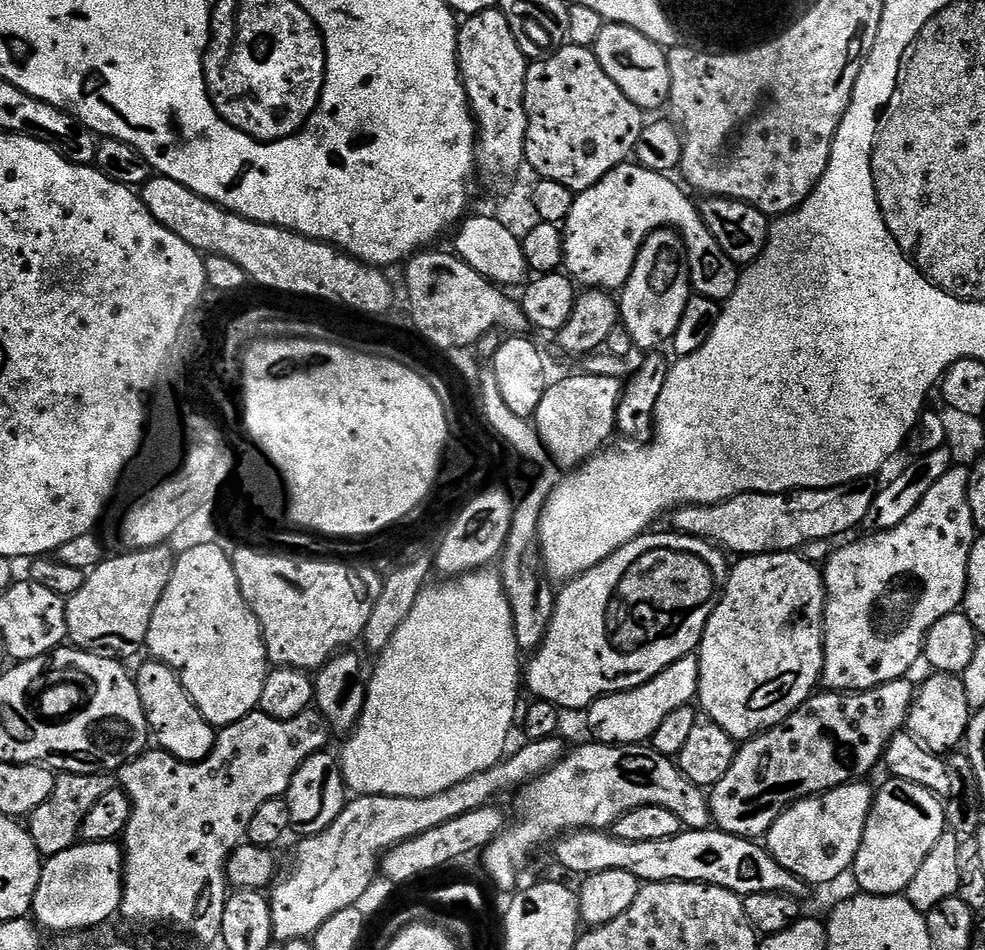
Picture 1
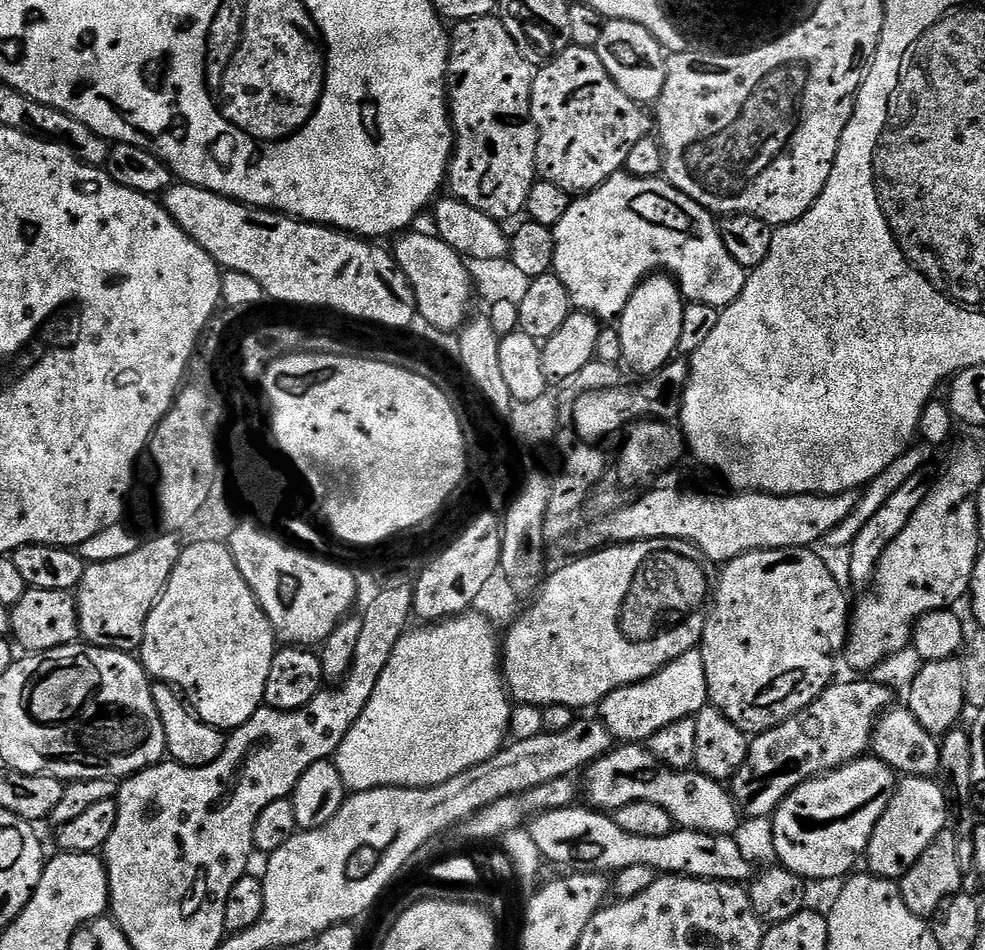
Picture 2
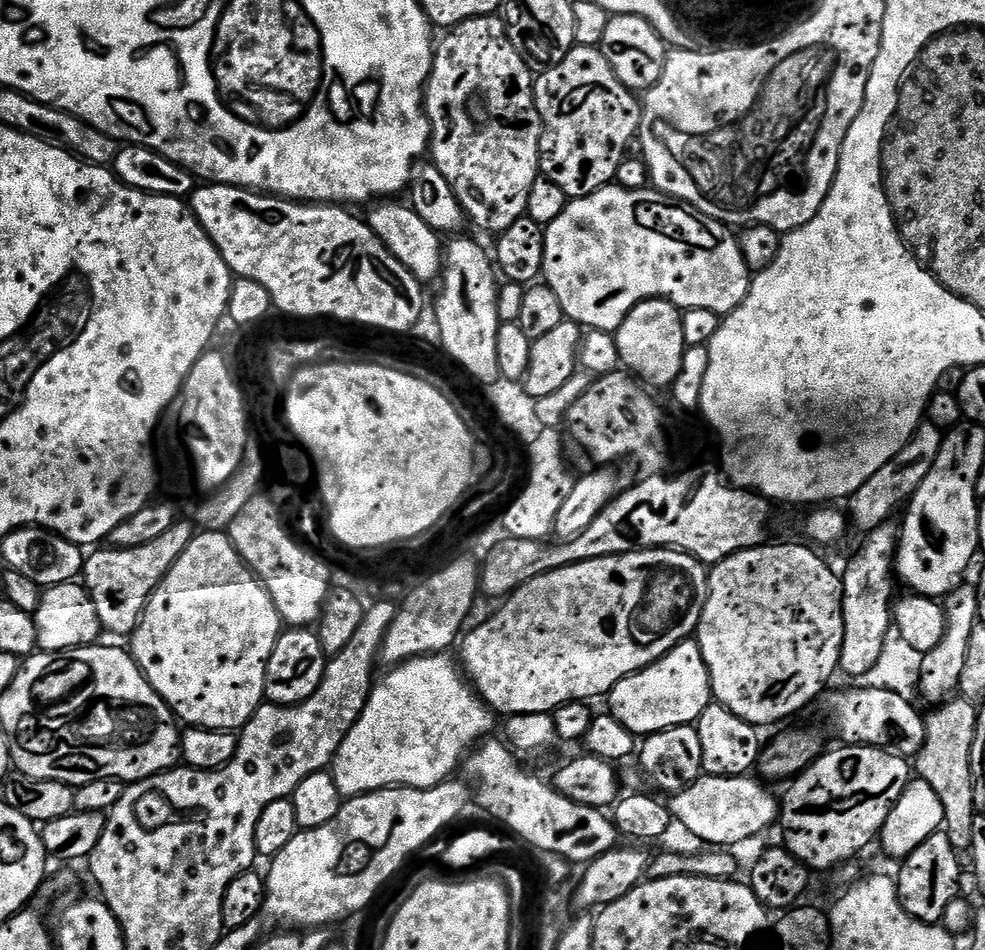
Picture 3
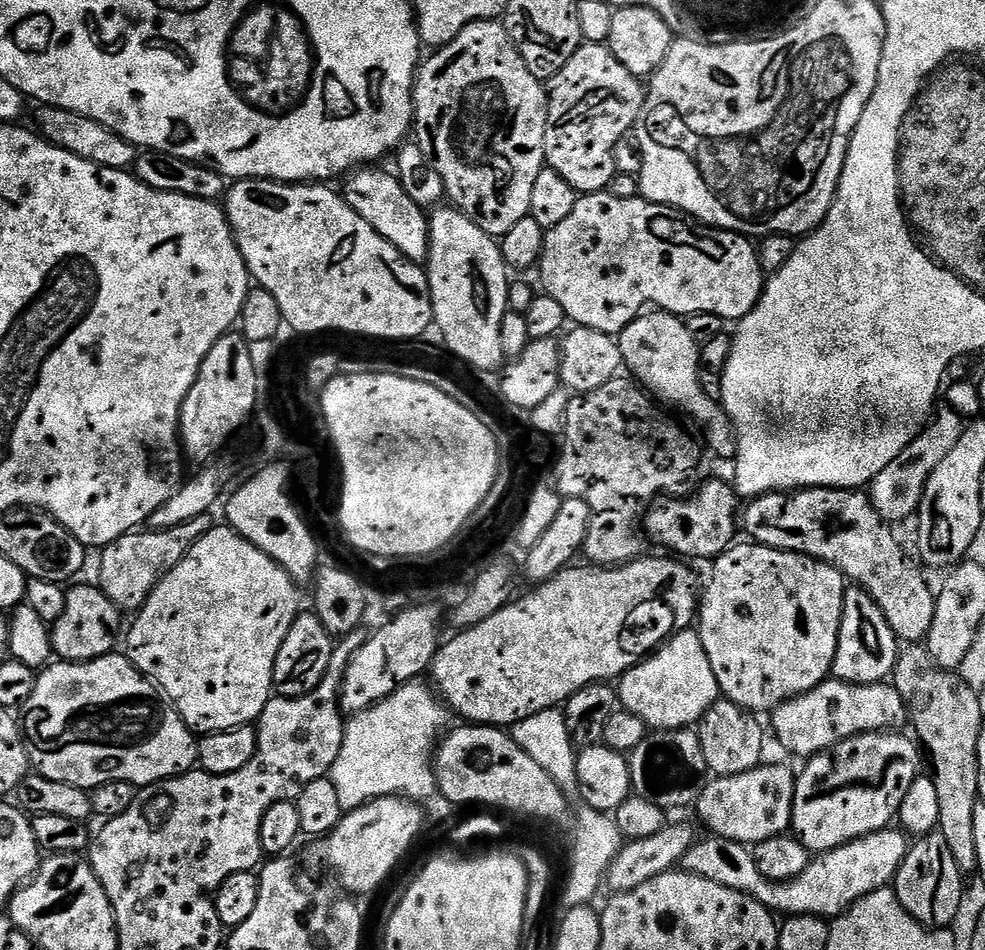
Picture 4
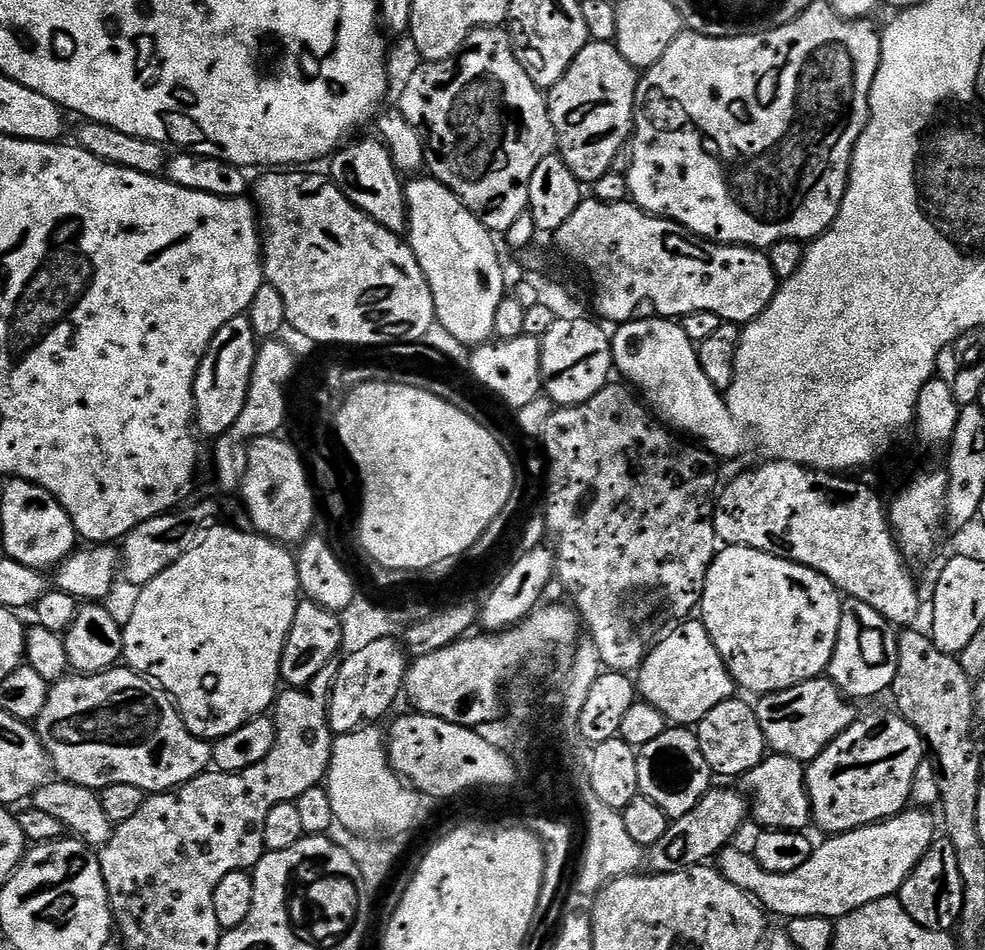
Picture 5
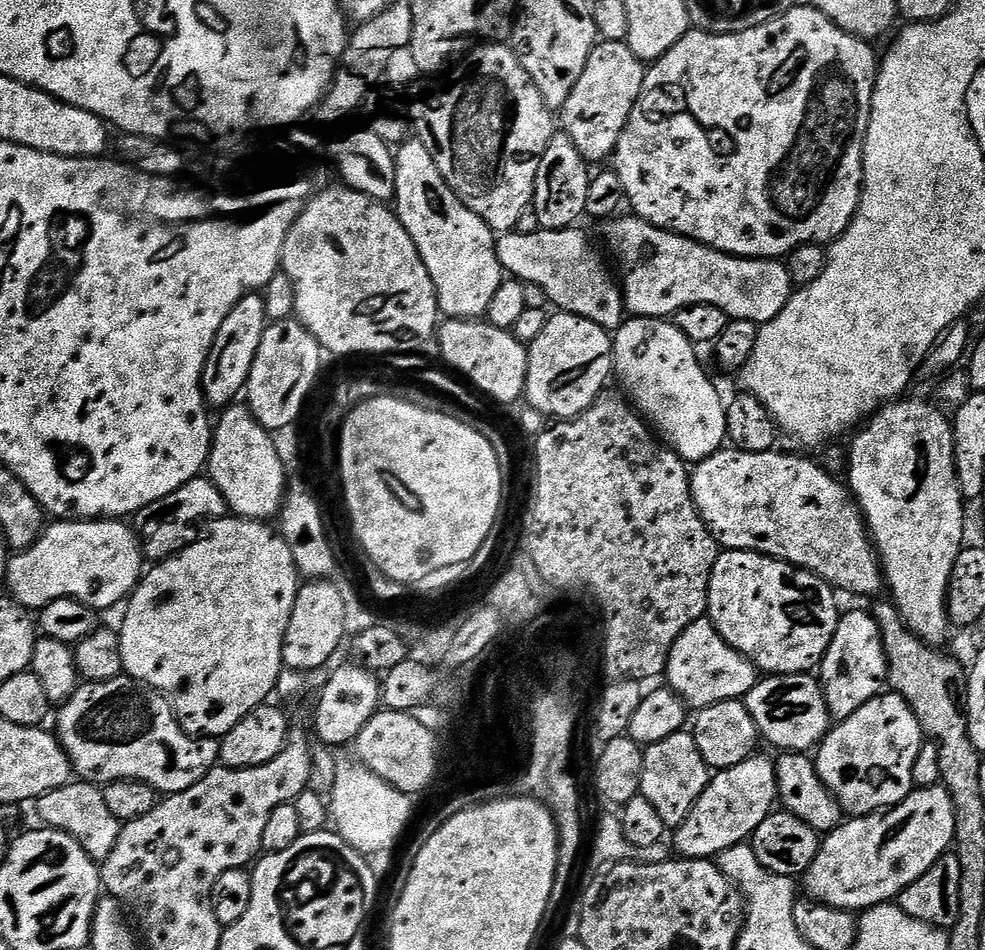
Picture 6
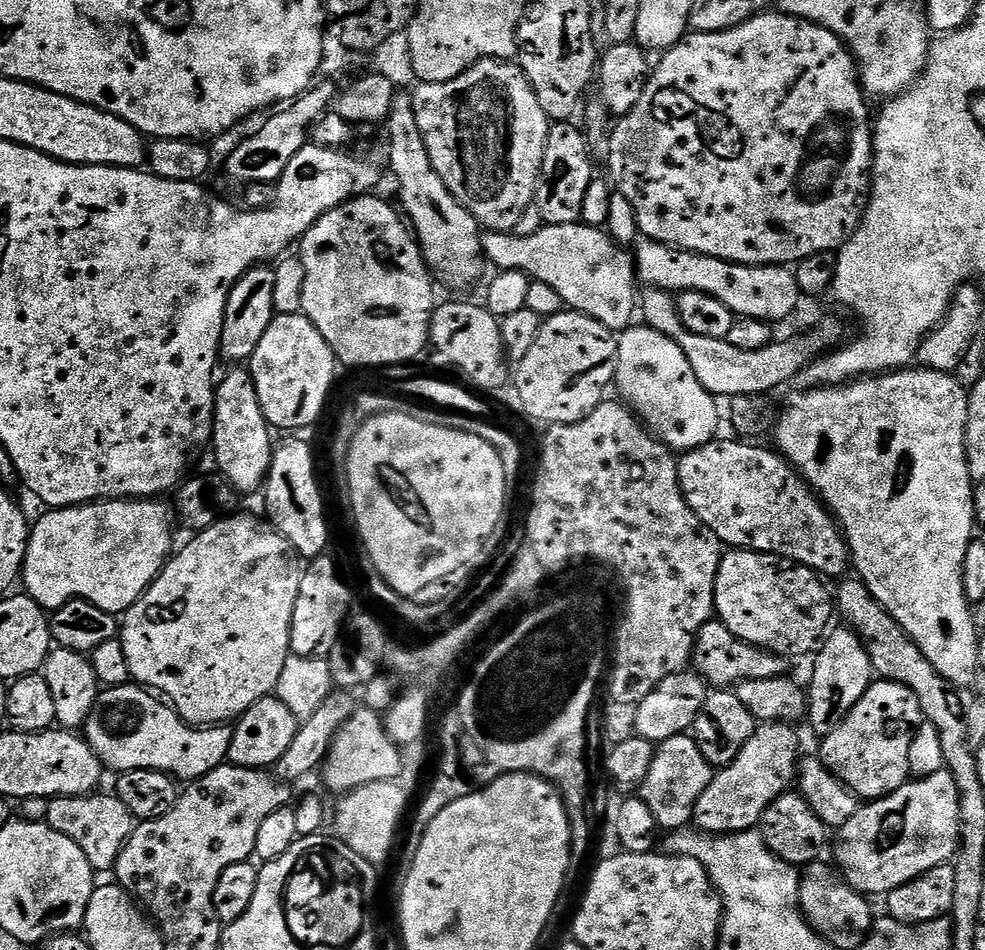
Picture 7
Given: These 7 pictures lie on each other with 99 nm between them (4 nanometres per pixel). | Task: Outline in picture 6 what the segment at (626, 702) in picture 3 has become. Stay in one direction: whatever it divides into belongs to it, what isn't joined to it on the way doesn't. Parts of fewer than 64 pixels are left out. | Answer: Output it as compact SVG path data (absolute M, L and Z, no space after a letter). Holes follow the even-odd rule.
M707 618L688 627L670 650L666 669L667 687L693 709L699 710L723 700L743 700L756 685L757 679L756 665L730 647Z

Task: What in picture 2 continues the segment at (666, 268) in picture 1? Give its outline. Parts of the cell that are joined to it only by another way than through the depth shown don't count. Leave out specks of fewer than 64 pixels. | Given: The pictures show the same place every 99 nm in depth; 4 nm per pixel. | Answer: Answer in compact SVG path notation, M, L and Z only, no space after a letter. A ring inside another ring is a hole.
M653 274L644 277L634 290L630 302L618 318L622 338L623 363L629 364L640 374L655 374L677 355L678 338L682 335L682 314L685 298L680 285L667 274Z

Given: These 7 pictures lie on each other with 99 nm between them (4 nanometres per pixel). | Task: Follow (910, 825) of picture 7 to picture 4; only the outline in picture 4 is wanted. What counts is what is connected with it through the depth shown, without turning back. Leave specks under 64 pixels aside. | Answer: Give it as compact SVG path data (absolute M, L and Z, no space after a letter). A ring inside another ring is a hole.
M891 827L883 828L880 832L863 836L829 852L821 852L798 878L786 882L767 880L762 870L758 870L749 845L711 834L705 835L705 840L697 839L690 850L686 850L679 867L698 878L718 882L718 886L744 892L776 914L784 912L788 916L835 918L866 898L866 894L874 894L874 890L889 887L895 881L896 871L908 853L910 840L903 831L892 831Z

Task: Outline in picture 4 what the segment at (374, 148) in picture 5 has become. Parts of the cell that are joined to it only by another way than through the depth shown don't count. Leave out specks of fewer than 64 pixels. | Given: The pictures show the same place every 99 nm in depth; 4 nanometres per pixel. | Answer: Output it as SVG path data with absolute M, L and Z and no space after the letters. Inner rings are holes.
M364 166L353 171L343 181L342 195L344 201L358 213L374 230L392 243L408 260L424 262L428 259L428 216L425 209L420 208L406 194L400 180L391 171L383 172L380 166Z

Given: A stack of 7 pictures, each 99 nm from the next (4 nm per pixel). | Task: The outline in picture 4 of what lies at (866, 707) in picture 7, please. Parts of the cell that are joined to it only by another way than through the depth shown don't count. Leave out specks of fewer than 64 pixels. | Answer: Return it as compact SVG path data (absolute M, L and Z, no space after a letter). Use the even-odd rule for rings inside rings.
M896 730L887 732L863 732L857 736L851 736L848 740L843 740L841 744L835 744L832 748L828 748L825 752L819 752L816 756L811 757L807 761L808 764L804 769L799 769L796 777L796 793L794 794L794 810L792 811L792 827L797 840L801 840L808 851L813 854L821 852L829 852L843 844L854 842L863 836L869 836L875 832L880 832L883 828L889 827L897 819L900 807L902 806L902 798L906 798L906 790L910 790L910 786L916 781L916 777L921 775L920 760L922 764L922 752L918 747L917 741L911 735L899 736L901 733Z

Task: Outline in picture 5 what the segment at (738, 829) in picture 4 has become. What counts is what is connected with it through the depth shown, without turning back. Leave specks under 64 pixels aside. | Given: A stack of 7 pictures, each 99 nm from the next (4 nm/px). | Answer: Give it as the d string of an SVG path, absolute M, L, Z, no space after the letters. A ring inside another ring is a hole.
M769 755L761 764L754 766L754 770L750 770L742 778L742 788L750 797L750 812L760 823L761 829L765 828L785 828L791 832L798 832L807 829L807 824L813 823L812 819L812 803L808 797L808 778L806 768L803 763L789 756Z

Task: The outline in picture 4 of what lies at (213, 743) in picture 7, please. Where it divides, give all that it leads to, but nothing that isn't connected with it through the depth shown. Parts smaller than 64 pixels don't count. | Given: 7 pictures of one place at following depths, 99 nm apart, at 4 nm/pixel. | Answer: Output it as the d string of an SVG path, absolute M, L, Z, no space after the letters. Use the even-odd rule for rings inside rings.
M113 654L103 656L102 658L94 658L86 662L52 662L48 667L43 669L37 675L36 685L34 686L34 694L30 694L30 698L22 706L24 712L24 720L22 716L22 735L28 747L29 765L39 775L50 778L54 782L66 782L70 786L78 786L85 790L91 790L102 786L106 782L130 782L137 786L146 784L157 784L160 780L169 780L172 776L182 776L185 772L191 772L197 767L196 746L197 737L191 728L184 723L171 703L158 691L155 683L149 680L144 673L134 667L132 661L124 654Z

